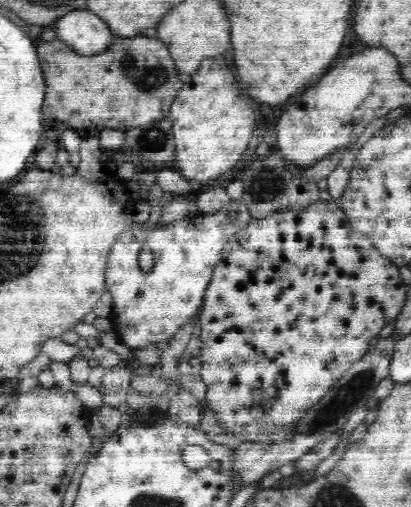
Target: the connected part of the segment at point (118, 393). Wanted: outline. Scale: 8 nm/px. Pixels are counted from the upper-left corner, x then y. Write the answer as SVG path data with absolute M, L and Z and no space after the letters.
M123 360L118 366L105 372L102 382L98 386L104 405L118 407L125 402L132 374L132 365L130 362L123 362Z

